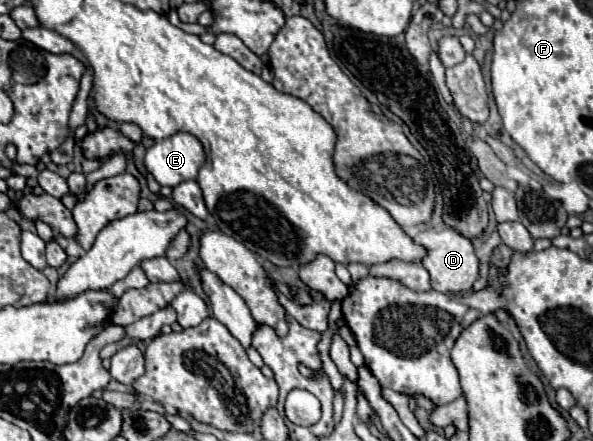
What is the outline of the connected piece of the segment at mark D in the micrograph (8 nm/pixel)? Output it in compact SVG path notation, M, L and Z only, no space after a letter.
M428 228L422 230L412 238L416 244L420 244L426 250L426 258L420 260L420 264L430 274L430 286L438 292L464 292L470 290L472 284L478 278L478 258L474 252L474 244L468 242L468 238L460 238L454 230L448 228Z

